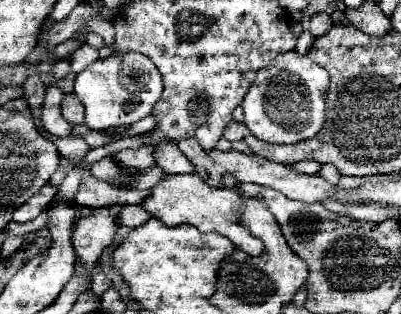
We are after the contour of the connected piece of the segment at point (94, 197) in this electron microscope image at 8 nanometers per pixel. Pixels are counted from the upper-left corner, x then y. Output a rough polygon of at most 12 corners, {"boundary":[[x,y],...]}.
{"boundary":[[84,172],[76,202],[110,206],[114,202],[140,204],[146,190],[124,192]]}

